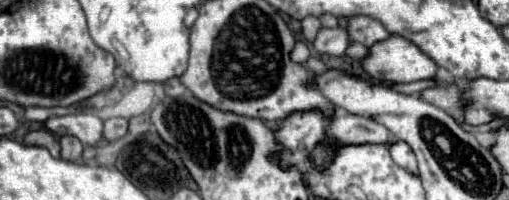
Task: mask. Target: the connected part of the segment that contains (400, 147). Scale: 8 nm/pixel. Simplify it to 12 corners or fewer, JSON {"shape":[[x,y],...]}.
{"shape":[[409,144],[391,146],[391,158],[403,170],[419,176],[417,160]]}

